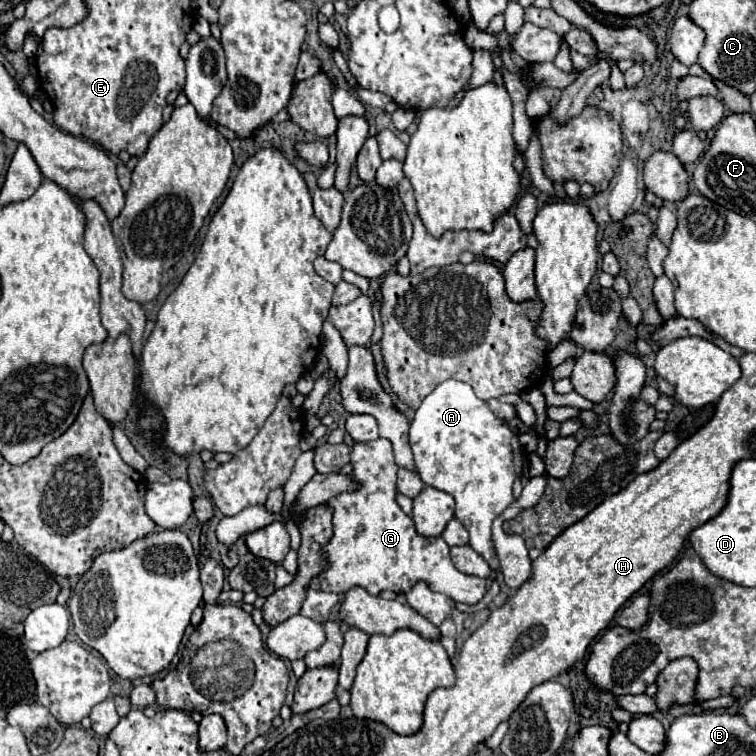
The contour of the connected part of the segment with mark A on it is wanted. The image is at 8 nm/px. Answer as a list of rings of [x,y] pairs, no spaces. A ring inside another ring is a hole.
[[[446,380],[430,392],[416,410],[410,426],[410,446],[420,478],[428,486],[454,496],[454,516],[470,532],[470,546],[496,570],[498,558],[490,528],[494,518],[512,504],[512,484],[524,470],[526,454],[518,442],[518,434],[474,394],[472,386]]]

